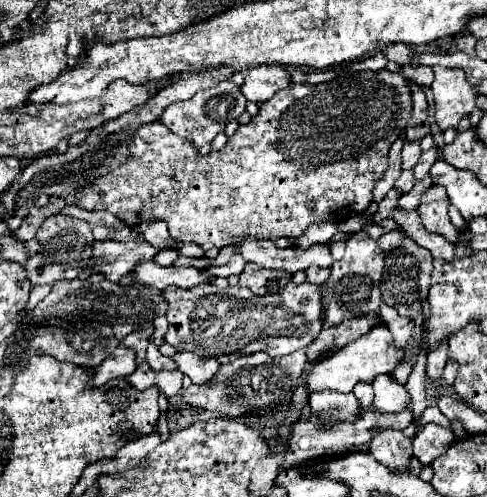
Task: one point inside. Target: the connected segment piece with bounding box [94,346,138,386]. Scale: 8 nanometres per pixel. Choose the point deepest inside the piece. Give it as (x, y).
(123, 362)

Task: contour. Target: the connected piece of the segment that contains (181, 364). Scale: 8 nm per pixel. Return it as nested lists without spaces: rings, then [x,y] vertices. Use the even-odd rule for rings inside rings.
[[[180,352],[174,356],[174,360],[178,364],[178,370],[182,374],[186,374],[188,378],[192,378],[192,384],[198,384],[198,386],[210,382],[220,368],[218,360],[202,358],[202,356],[192,354],[192,352]]]

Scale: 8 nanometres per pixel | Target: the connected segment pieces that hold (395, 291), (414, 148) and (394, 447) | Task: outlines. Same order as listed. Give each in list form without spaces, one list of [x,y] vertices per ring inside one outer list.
[[[402,236],[394,246],[394,250],[390,250],[384,258],[384,276],[380,282],[380,292],[382,292],[382,300],[390,306],[394,304],[414,304],[414,302],[424,302],[428,296],[428,288],[430,288],[430,274],[432,274],[432,254],[418,246],[412,238]]]
[[[406,142],[402,148],[402,170],[412,170],[420,158],[420,142]]]
[[[384,430],[374,434],[370,442],[370,452],[378,458],[394,474],[410,472],[410,458],[412,458],[412,440],[406,438],[402,432]]]

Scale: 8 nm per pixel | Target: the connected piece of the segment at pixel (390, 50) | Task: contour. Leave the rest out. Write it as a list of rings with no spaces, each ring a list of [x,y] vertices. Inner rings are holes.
[[[394,44],[394,46],[388,46],[386,50],[384,50],[384,54],[386,54],[386,58],[390,60],[390,62],[396,62],[396,64],[414,64],[412,60],[410,60],[410,48],[406,46],[406,44]]]

